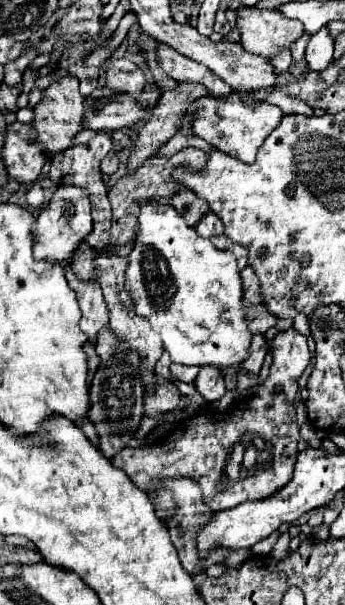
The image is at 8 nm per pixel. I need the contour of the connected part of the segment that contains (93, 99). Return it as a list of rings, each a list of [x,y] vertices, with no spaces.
[[[107,87],[93,91],[89,97],[85,97],[83,105],[85,117],[81,125],[83,129],[93,129],[97,133],[115,131],[145,117],[143,107],[135,99],[129,99],[129,95],[115,93]]]

